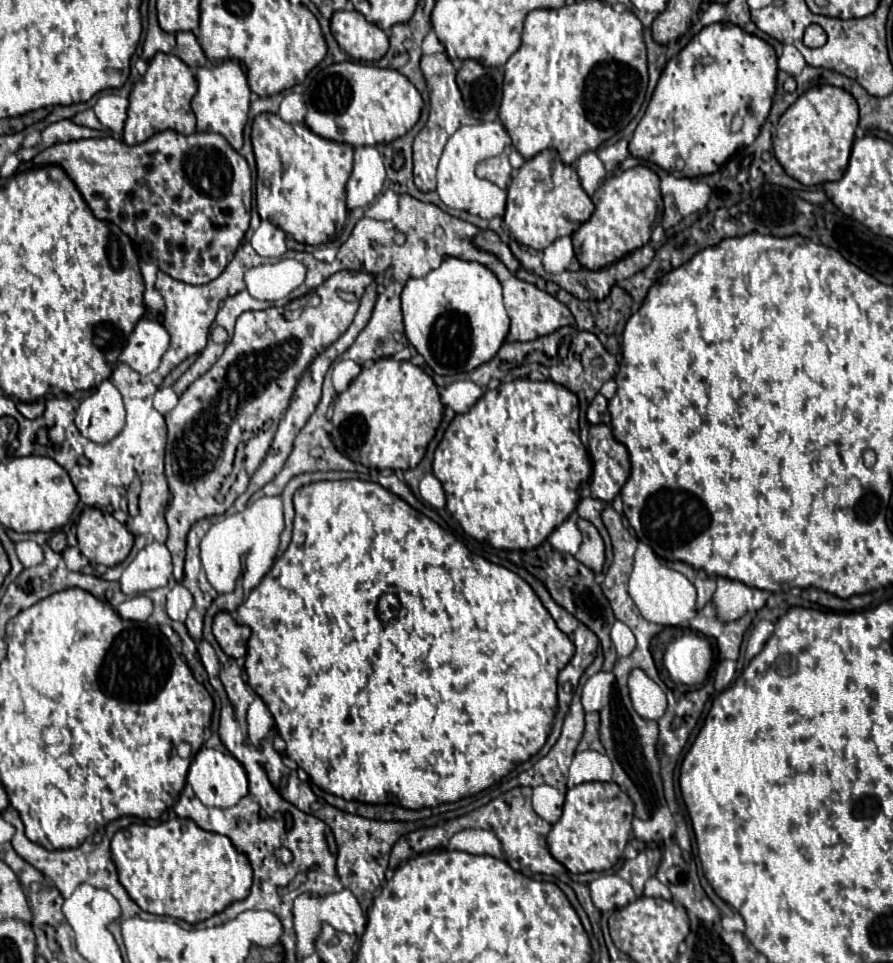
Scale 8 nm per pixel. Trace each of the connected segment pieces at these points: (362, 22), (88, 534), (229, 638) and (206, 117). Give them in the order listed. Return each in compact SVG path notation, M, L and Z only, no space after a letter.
M356 10L334 12L330 24L332 24L332 34L340 44L340 48L356 60L376 62L390 48L386 32L368 22L366 16Z
M86 508L76 526L78 548L90 564L116 566L132 550L134 536L112 514L98 508Z
M218 612L214 616L212 624L214 636L220 644L220 648L232 656L232 658L242 658L246 654L246 644L250 638L250 628L244 624L238 624L230 612Z
M226 60L222 64L208 64L198 68L196 72L198 92L192 100L192 110L196 114L196 130L198 132L216 132L222 134L234 150L242 148L242 132L244 124L248 120L250 110L250 86L246 80L246 74L238 60Z

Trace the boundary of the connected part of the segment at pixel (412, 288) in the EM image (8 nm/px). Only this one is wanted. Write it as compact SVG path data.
M444 258L438 270L432 270L424 278L408 280L402 290L402 318L408 342L424 356L426 364L436 374L448 376L472 372L484 362L490 362L510 330L510 318L502 304L502 284L498 276L480 262L466 262L462 258Z

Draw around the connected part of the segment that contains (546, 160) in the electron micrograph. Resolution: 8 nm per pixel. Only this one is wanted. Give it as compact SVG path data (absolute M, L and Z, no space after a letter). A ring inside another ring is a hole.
M548 148L526 160L514 174L508 186L504 224L520 244L534 250L544 250L556 238L570 236L574 230L578 230L592 216L592 212L594 204L582 190L576 170L566 166L554 148Z

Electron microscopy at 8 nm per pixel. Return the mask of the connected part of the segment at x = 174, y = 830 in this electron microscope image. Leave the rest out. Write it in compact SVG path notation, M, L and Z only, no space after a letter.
M184 818L156 826L130 824L114 834L110 852L120 884L144 912L172 916L188 924L204 922L226 910L226 906L246 898L252 886L248 858L226 836L206 832Z

